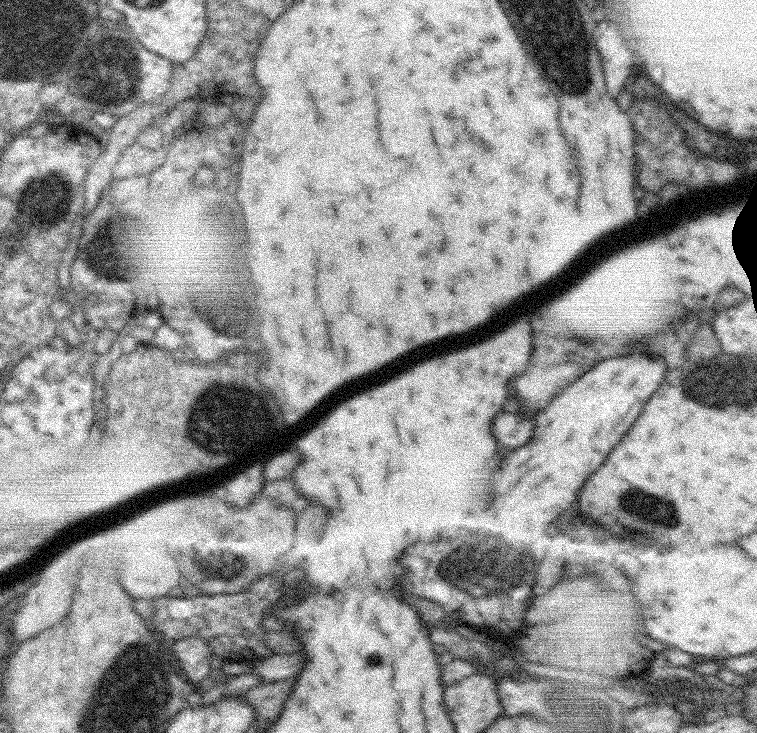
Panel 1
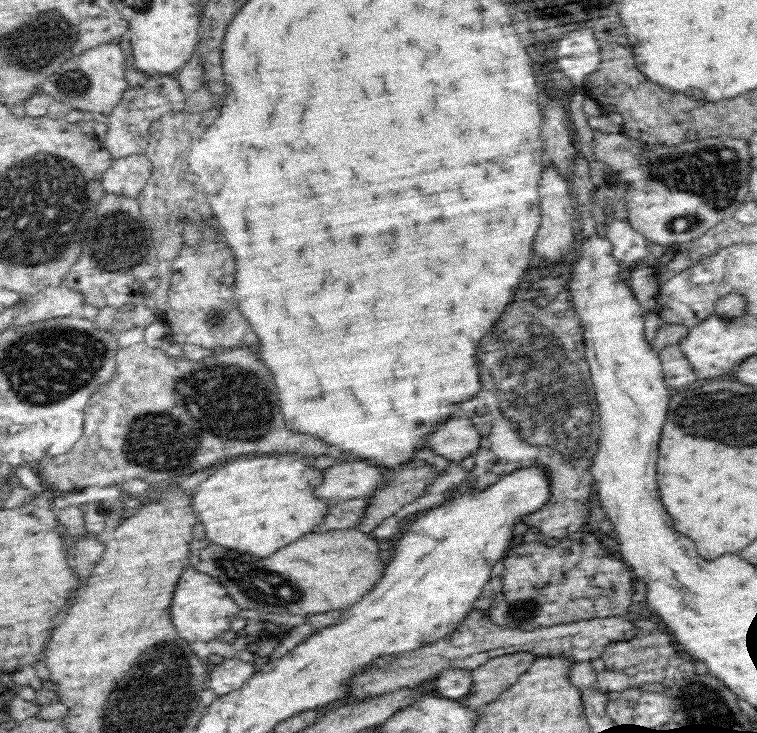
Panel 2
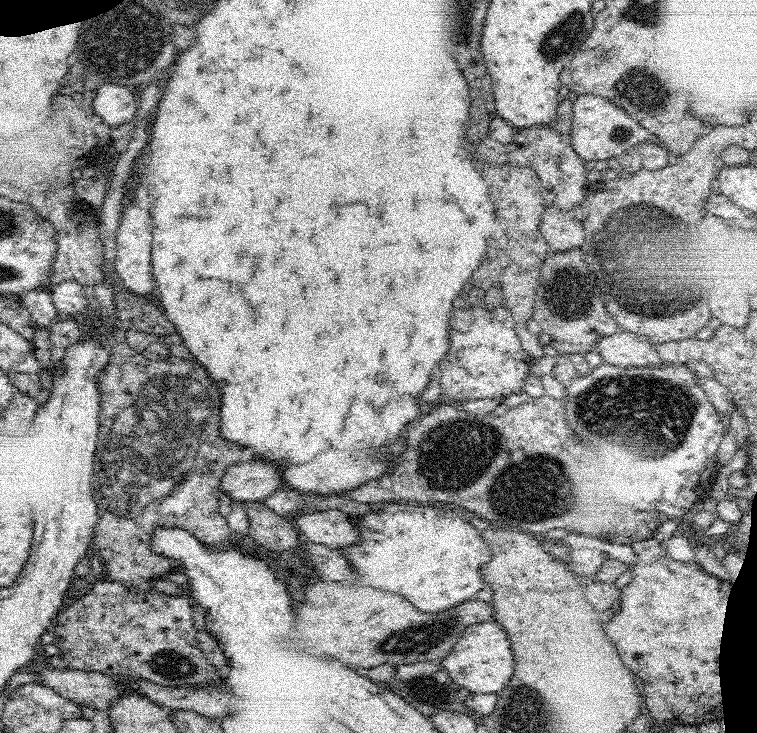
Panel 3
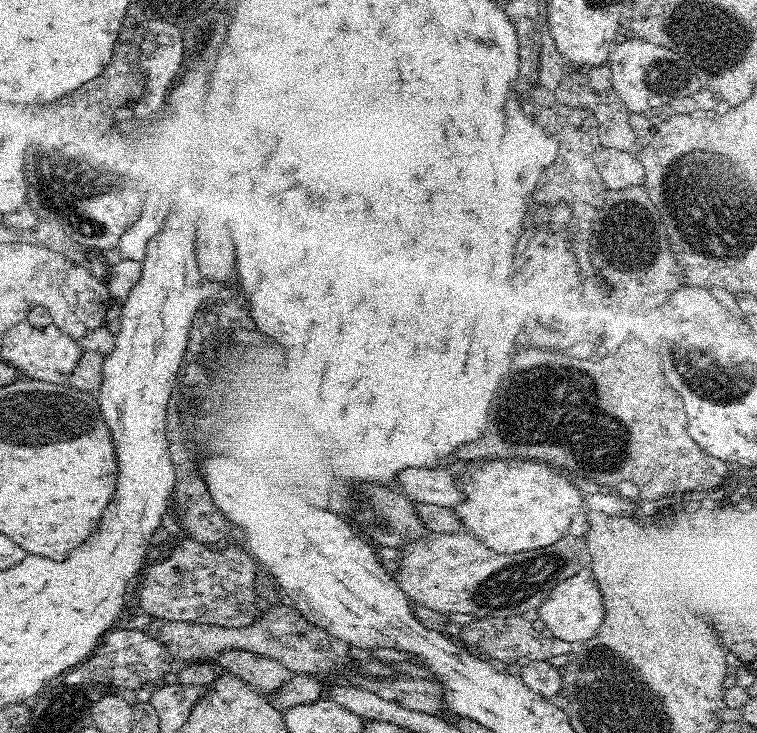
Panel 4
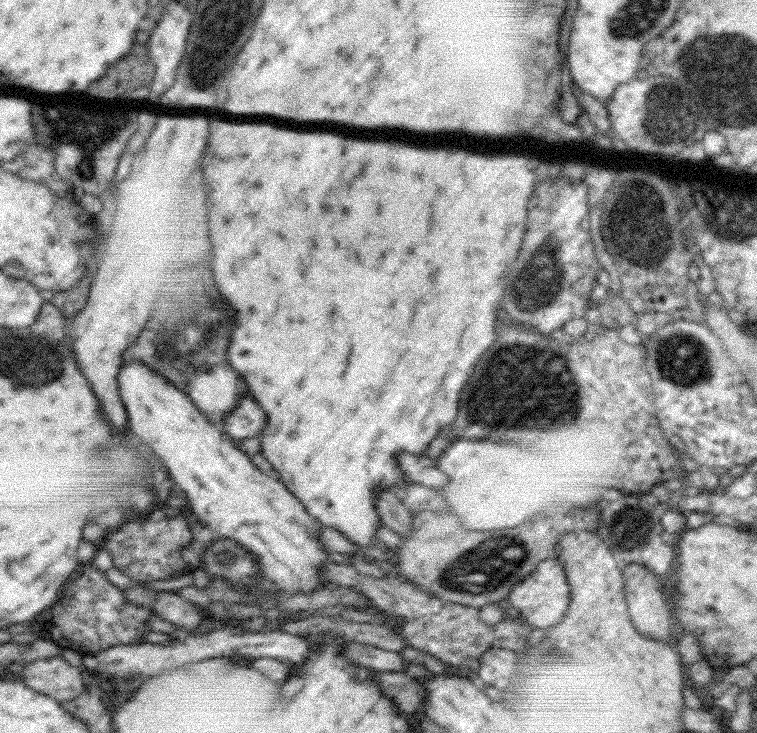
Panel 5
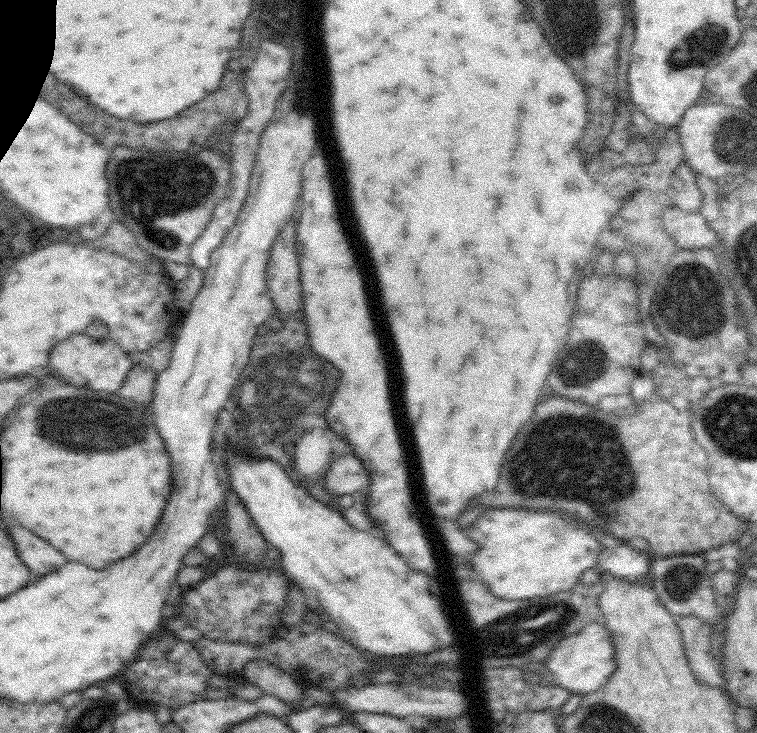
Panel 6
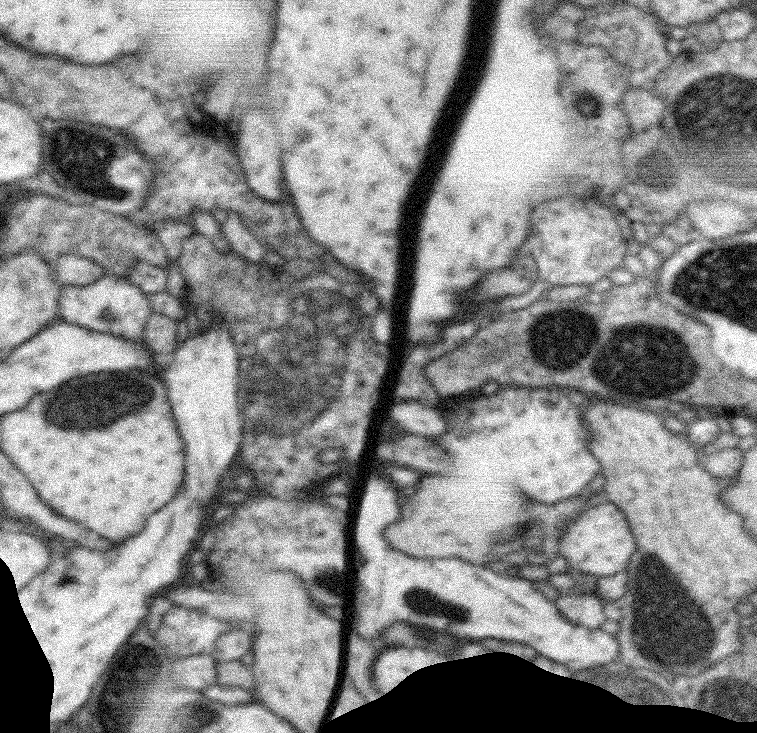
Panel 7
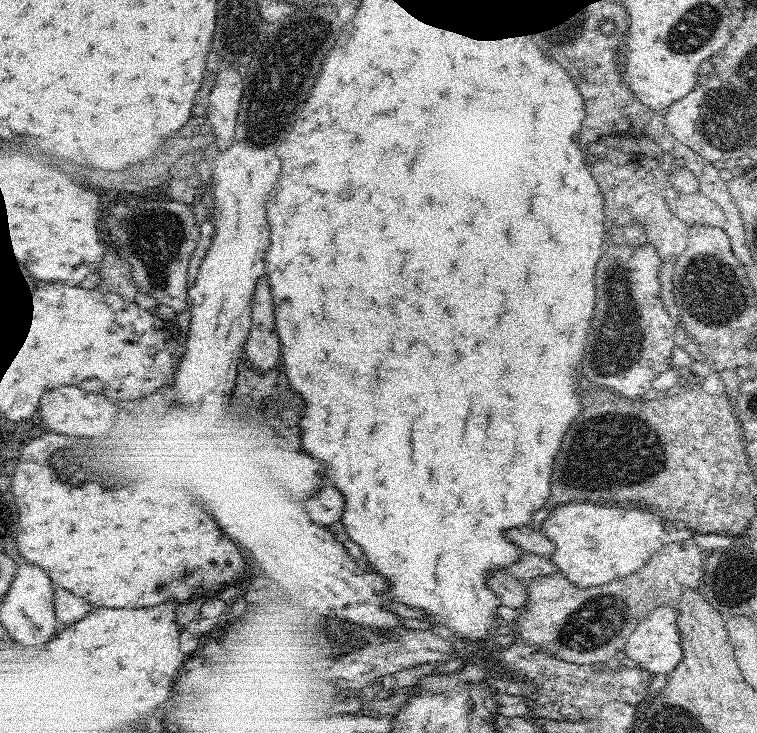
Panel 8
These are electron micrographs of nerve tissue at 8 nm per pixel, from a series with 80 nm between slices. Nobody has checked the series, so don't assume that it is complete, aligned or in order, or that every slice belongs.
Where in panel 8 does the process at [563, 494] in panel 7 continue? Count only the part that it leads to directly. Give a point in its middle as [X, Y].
[595, 544]

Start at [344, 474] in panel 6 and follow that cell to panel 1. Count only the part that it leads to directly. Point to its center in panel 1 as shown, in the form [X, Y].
[511, 431]

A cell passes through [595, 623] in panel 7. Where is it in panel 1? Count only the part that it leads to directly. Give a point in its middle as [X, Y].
[193, 655]

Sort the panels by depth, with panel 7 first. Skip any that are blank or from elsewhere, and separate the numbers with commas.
7, 3, 2, 4, 6, 5, 8, 1

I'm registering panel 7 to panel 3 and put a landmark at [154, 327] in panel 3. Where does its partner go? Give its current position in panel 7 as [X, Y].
[288, 241]

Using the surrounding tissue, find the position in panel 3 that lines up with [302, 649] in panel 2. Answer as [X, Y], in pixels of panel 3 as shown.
[387, 699]

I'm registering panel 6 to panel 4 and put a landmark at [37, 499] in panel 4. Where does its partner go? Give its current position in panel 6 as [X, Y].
[80, 508]

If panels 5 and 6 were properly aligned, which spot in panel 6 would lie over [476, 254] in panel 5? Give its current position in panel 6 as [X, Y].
[521, 332]

